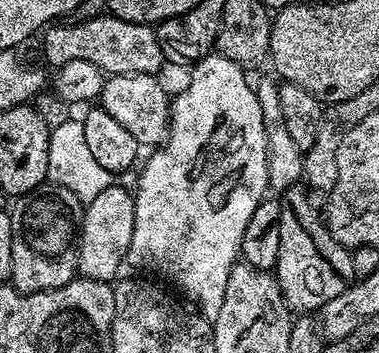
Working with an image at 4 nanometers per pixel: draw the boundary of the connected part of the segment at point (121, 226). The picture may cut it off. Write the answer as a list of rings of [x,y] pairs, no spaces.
[[[120,184],[103,188],[95,200],[84,207],[77,243],[77,274],[82,278],[112,283],[113,277],[126,265],[127,248],[131,248],[131,232],[135,232],[133,194]]]

